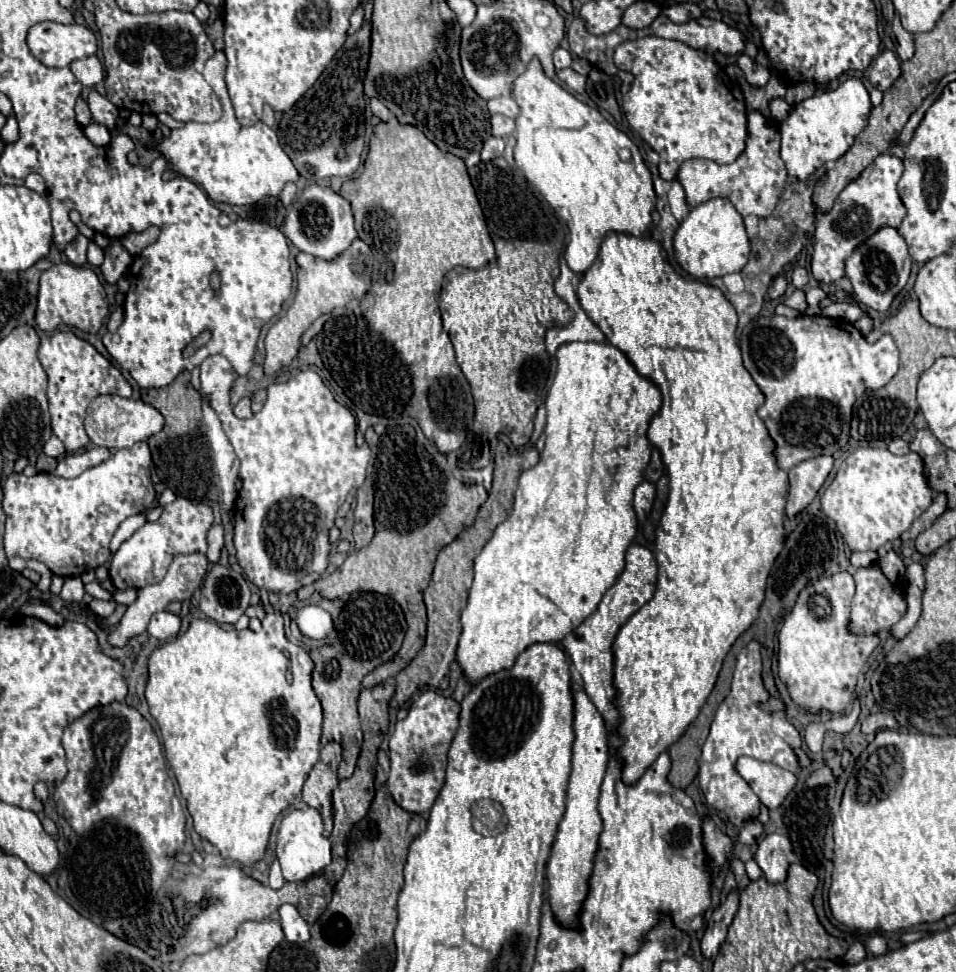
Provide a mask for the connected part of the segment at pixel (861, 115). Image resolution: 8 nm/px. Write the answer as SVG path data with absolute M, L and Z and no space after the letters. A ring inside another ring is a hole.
M847 79L835 91L809 97L793 107L789 117L781 123L781 159L787 173L797 179L807 179L823 163L835 161L847 153L855 137L867 125L871 113L871 99L861 79Z

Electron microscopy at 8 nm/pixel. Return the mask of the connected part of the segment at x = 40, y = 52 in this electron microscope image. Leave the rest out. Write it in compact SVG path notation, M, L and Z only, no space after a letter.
M37 23L27 33L27 45L33 57L47 67L69 67L71 61L85 59L97 51L93 31L77 23Z

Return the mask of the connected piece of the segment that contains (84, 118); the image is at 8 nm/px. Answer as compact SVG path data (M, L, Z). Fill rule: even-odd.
M79 97L77 103L75 103L75 115L77 115L77 123L79 123L81 127L87 127L87 125L91 123L89 107L87 107L87 103L85 103L81 97Z

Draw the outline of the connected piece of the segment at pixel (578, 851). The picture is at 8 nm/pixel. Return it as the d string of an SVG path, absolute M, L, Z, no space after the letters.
M575 683L575 743L573 743L573 771L567 789L567 807L565 815L559 823L557 837L551 849L551 857L547 861L547 883L549 883L549 903L557 917L557 921L565 927L579 927L577 915L581 911L581 903L587 897L587 885L593 869L593 857L597 851L599 833L603 829L603 821L597 811L599 789L609 763L609 743L607 729L601 713L589 701L587 693Z

